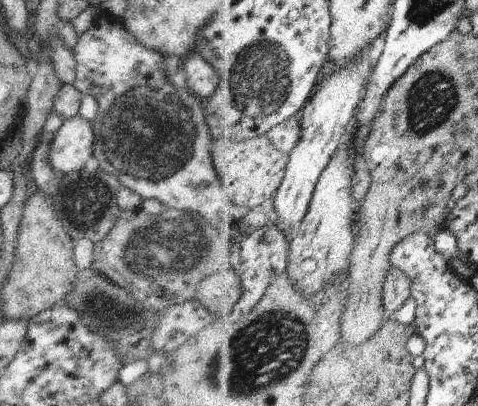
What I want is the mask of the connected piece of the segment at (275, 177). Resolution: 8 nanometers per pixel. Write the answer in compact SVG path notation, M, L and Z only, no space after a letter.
M268 135L242 142L217 142L211 144L210 154L216 176L218 177L217 182L224 189L230 183L236 204L247 206L251 209L262 207L266 200L276 198L280 187L283 185L288 162L291 161L289 155L283 150L278 150L272 144L272 139L268 138Z

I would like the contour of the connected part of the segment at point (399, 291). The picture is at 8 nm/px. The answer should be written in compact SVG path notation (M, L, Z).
M393 267L385 284L383 299L387 312L401 312L406 303L413 297L413 279L398 267Z

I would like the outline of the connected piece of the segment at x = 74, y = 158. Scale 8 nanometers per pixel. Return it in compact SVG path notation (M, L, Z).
M78 113L64 120L51 140L49 159L55 170L68 174L84 169L94 150L91 123Z

